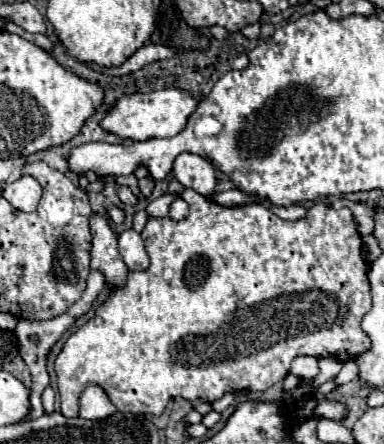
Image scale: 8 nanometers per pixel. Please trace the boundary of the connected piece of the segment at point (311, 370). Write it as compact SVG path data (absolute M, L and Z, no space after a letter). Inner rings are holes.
M297 357L297 359L293 359L293 363L291 363L291 373L295 373L299 379L311 381L311 379L317 377L317 373L319 373L317 359L313 359L313 357Z

